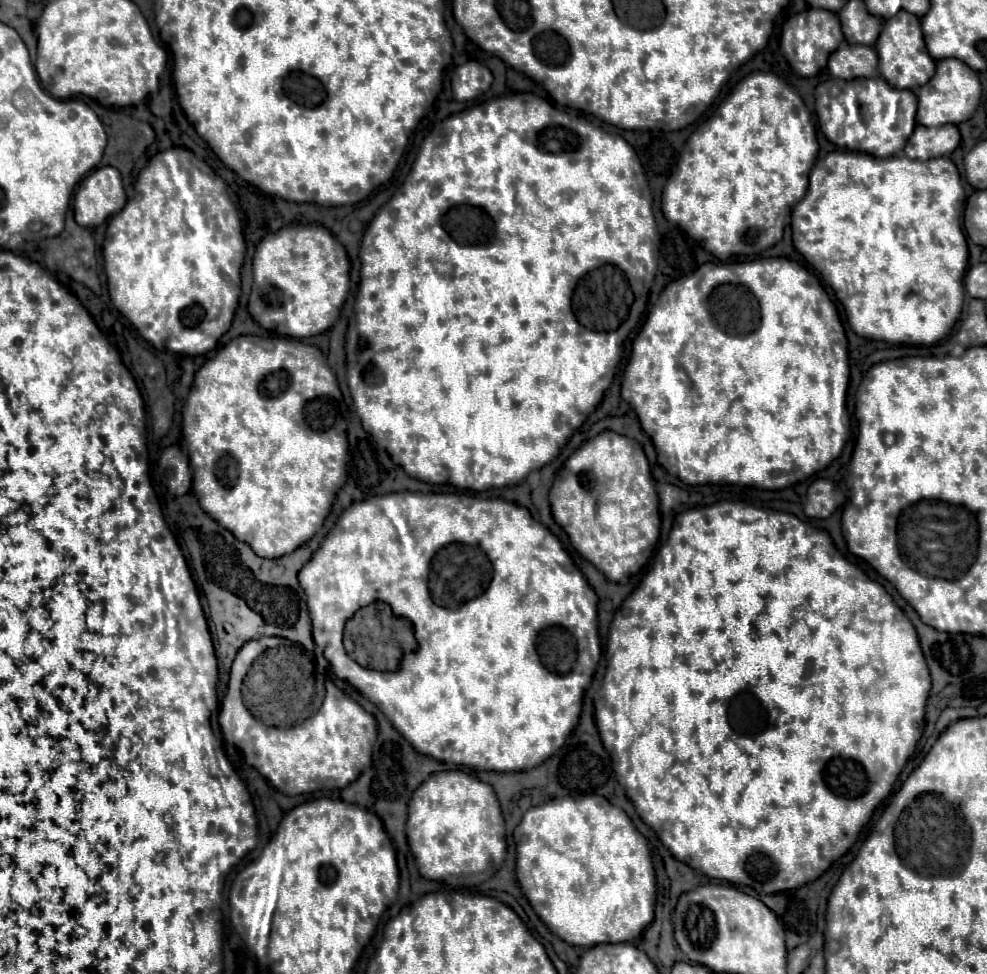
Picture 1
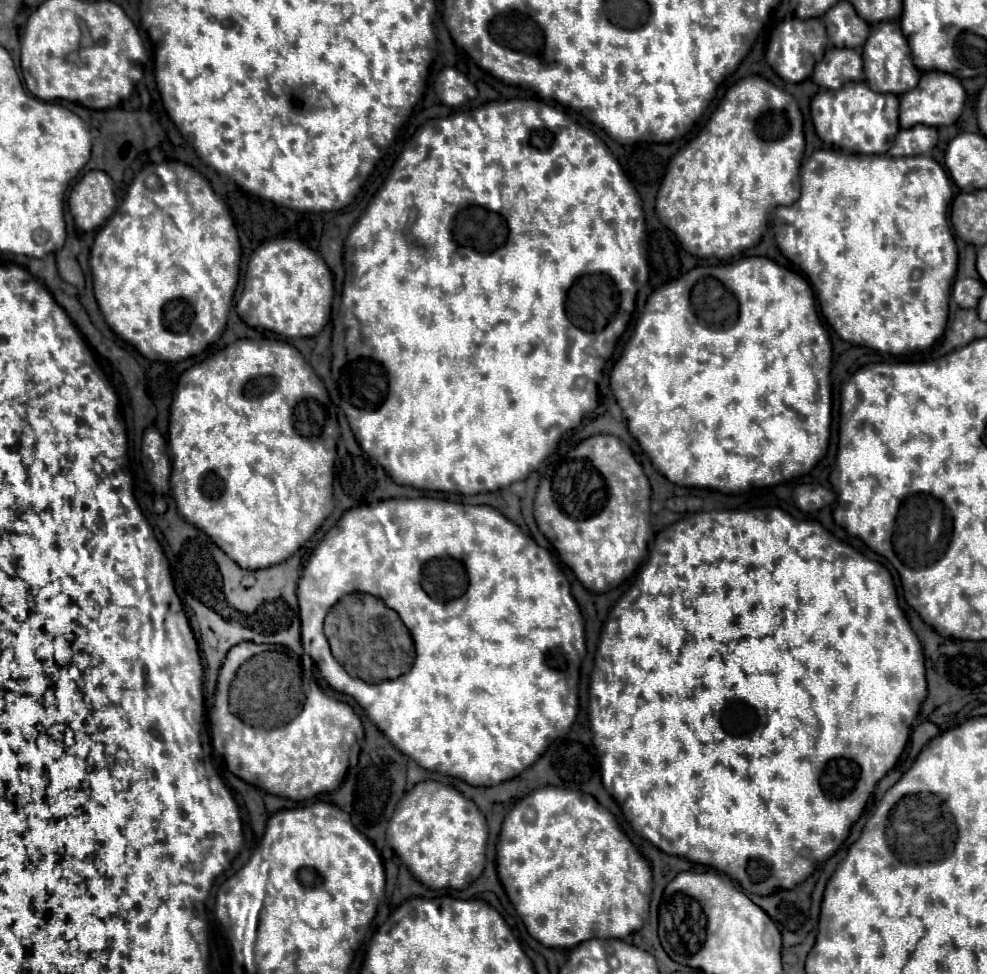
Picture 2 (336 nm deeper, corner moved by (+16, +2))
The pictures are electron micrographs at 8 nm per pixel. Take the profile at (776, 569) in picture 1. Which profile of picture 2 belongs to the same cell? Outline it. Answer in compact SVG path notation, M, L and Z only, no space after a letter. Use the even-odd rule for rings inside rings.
M772 506L772 508L756 508L756 510L717 510L688 514L686 518L682 518L676 524L668 526L666 530L658 532L658 536L654 540L654 548L646 564L638 572L634 586L610 610L608 622L602 630L596 660L594 660L594 670L592 670L588 714L592 730L592 744L596 746L596 752L600 755L600 771L604 788L620 804L622 814L632 824L632 828L642 838L646 838L648 842L652 842L654 846L658 846L666 854L688 858L692 862L711 867L718 872L727 874L734 880L738 880L746 894L770 896L772 892L776 892L780 888L786 888L786 890L794 888L798 882L808 878L814 872L814 866L818 862L828 860L838 850L838 846L846 840L848 832L864 812L877 784L886 776L888 771L899 766L903 753L909 751L908 746L913 722L916 714L920 712L924 698L926 698L926 676L924 676L922 648L920 648L920 642L918 642L916 634L912 632L906 616L902 614L902 610L896 604L896 590L894 590L890 572L882 564L864 558L852 546L834 538L820 522L797 520L792 518L788 512L784 512L782 508ZM784 726L788 726L788 744L784 744Z

